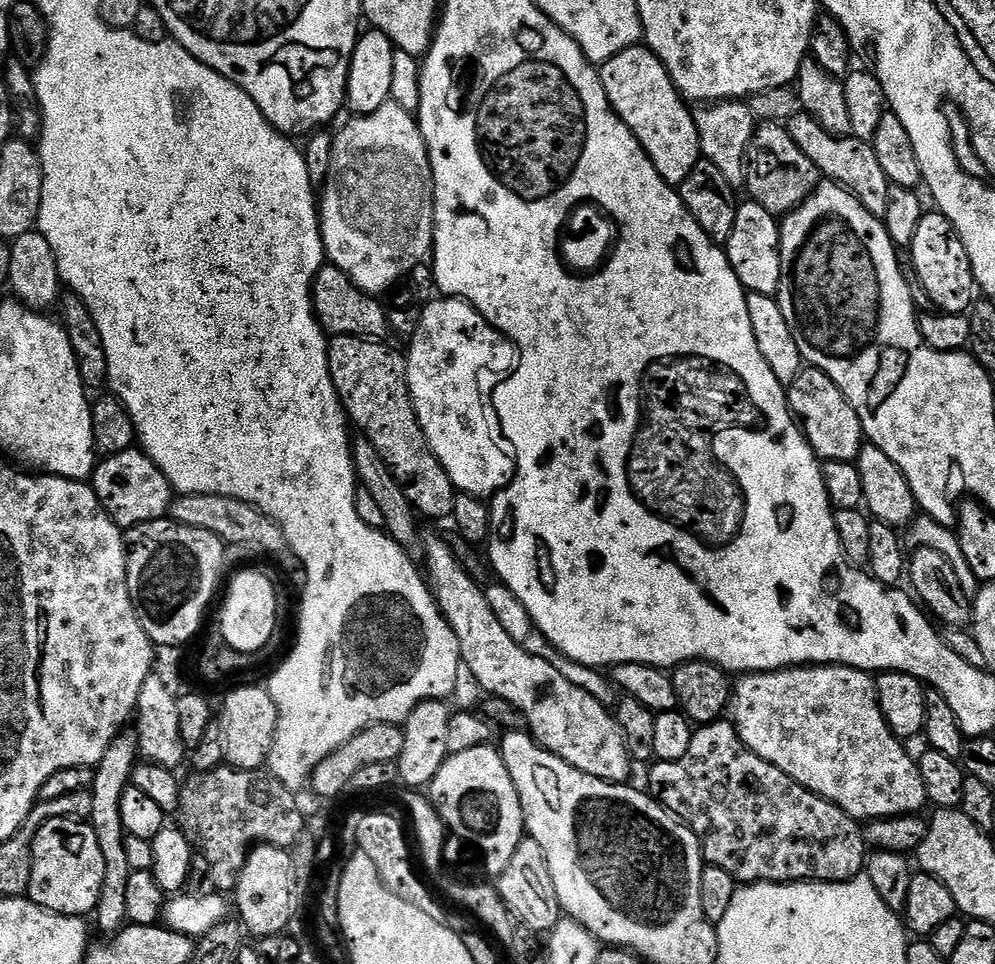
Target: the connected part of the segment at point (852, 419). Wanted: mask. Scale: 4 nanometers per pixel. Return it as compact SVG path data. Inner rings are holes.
M805 366L800 369L798 378L794 378L794 382L787 385L786 391L788 406L821 461L856 462L858 460L866 443L864 427L854 406L850 406L846 394L838 390L836 383L825 372Z

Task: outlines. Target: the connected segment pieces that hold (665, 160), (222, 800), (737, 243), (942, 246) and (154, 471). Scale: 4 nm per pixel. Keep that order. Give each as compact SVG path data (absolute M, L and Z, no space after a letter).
M637 46L614 54L614 58L599 65L598 71L612 109L634 134L634 138L638 138L658 174L673 186L686 182L690 170L694 170L702 158L696 117L674 86L664 63L648 47Z
M221 766L203 774L193 775L193 780L182 788L182 816L188 819L186 828L198 841L198 848L204 851L204 860L208 863L208 880L220 894L235 893L240 871L248 861L254 846L291 849L304 833L306 812L300 809L296 801L297 793L267 770L242 770L231 766Z
M754 202L747 203L741 203L736 210L734 230L730 230L726 245L728 261L734 274L738 274L738 282L742 282L748 292L776 296L780 291L784 261L780 253L780 225L777 217L770 214L770 210Z
M938 210L925 211L922 222L918 222L910 255L912 268L916 271L925 294L937 304L935 307L939 311L964 314L971 309L978 296L976 279L972 273L970 258L966 254L966 246L962 246L962 238L958 238L950 218L946 218Z
M135 447L128 448L122 454L103 457L93 468L90 483L112 521L122 530L137 528L151 520L165 519L174 499L174 489L166 474L158 470L143 450Z

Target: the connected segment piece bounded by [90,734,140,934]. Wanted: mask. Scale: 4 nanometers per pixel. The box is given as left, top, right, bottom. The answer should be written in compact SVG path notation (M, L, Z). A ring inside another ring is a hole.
M121 734L116 737L102 754L102 762L96 765L92 778L92 815L90 823L94 834L98 834L98 846L102 846L102 862L106 862L106 874L102 878L102 890L96 903L94 919L104 934L115 934L125 927L126 914L126 882L131 878L133 870L126 859L124 845L125 831L122 826L122 794L130 787L132 772L135 770L140 754L140 743L135 735Z

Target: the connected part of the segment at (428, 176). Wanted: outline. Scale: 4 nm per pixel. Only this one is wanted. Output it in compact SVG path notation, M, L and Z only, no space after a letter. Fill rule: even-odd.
M389 102L378 106L374 114L357 116L349 119L349 124L339 133L335 133L332 142L332 157L330 158L330 174L322 191L318 196L318 211L320 213L320 233L324 243L324 255L338 270L347 274L362 291L369 294L381 294L391 284L396 284L404 275L415 273L420 263L429 259L432 251L432 231L434 226L434 182L432 181L432 167L430 166L430 154L426 142L422 138L419 119L413 113L403 109L395 102Z

